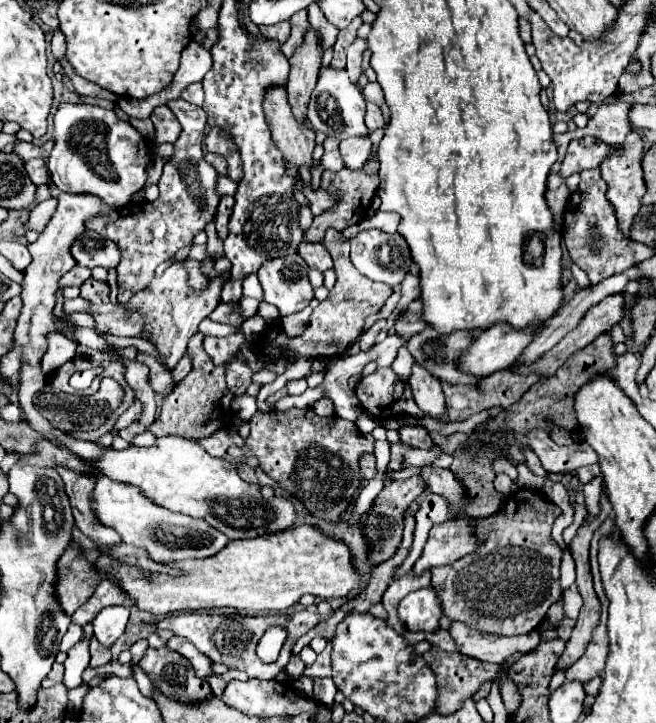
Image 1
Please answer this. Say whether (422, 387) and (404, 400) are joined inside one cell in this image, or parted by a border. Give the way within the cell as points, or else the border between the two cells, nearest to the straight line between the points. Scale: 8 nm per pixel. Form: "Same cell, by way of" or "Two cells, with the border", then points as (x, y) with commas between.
Two cells, with the border (408, 381), (408, 384), (411, 386), (413, 397), (416, 401), (416, 404), (424, 412), (427, 412), (429, 414), (429, 417)

